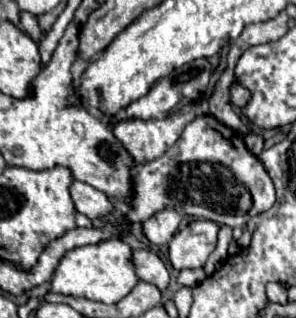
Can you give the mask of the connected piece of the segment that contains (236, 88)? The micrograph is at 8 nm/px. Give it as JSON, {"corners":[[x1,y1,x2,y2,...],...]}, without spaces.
{"corners":[[232,83,232,85,230,85,230,103,232,103,232,105,244,107,244,105,248,103,248,99,250,99,248,89,244,89,244,87,238,85,238,83]]}

